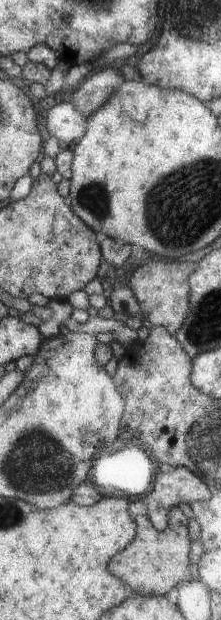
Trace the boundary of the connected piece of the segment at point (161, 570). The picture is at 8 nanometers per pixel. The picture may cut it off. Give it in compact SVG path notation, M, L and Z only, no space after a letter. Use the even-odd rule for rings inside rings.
M174 506L169 513L169 524L164 531L156 529L152 520L145 516L137 516L137 534L132 543L116 554L110 561L110 571L123 579L129 589L134 589L144 596L165 596L174 587L184 581L184 573L188 567L188 551L191 539L186 530L187 518L180 507Z

